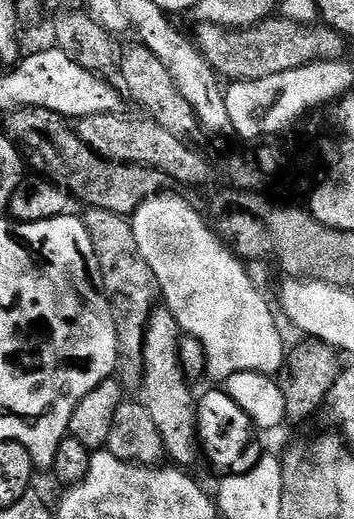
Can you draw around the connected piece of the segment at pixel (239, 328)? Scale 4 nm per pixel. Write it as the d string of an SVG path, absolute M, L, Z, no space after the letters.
M163 192L158 195L156 198L145 198L143 202L141 202L140 205L135 208L132 217L130 218L130 227L132 228L132 232L136 236L136 248L140 248L140 256L144 256L144 260L148 260L148 268L152 268L152 272L156 276L156 280L158 281L158 289L160 291L160 298L161 301L167 306L167 308L170 309L172 312L172 316L176 316L176 320L180 324L180 328L182 329L183 335L195 338L196 340L200 340L200 344L204 344L204 352L206 353L206 373L209 375L209 377L212 379L215 378L215 383L222 384L225 383L226 379L231 378L232 376L236 376L240 372L256 372L257 374L269 374L271 376L277 375L278 371L281 370L282 365L286 363L286 356L288 353L288 346L287 343L282 343L282 334L280 331L278 331L278 322L276 319L274 319L274 314L272 311L270 311L270 306L268 303L266 303L266 298L264 295L261 294L260 291L257 290L256 287L254 287L254 282L252 279L250 279L250 274L248 271L245 270L243 259L239 258L237 254L234 253L233 250L230 249L229 246L226 245L225 242L222 241L222 239L218 236L217 233L212 229L211 223L207 221L205 217L202 218L200 215L197 214L196 211L193 210L192 207L189 206L188 203L185 202L182 198L173 198L172 195L170 195L170 192Z

